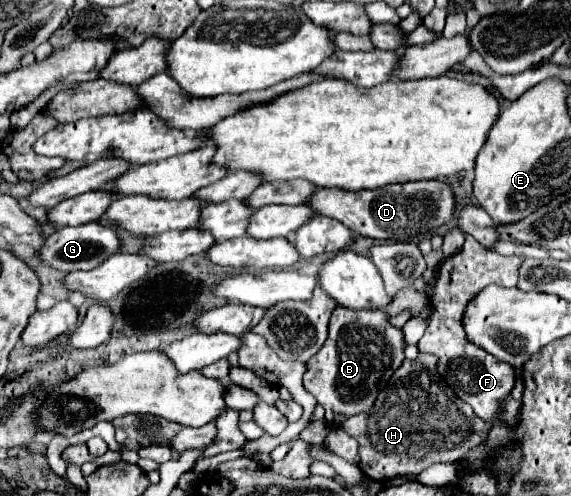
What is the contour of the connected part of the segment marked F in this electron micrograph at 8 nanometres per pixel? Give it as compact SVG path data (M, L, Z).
M466 236L464 248L440 264L442 268L438 270L432 288L424 282L424 276L420 276L414 282L416 290L426 292L430 302L428 306L432 312L424 336L418 340L418 350L430 352L432 356L438 358L436 364L438 374L458 394L458 398L468 402L474 408L476 416L480 416L486 422L498 422L500 400L510 394L514 384L514 368L506 362L496 360L492 354L472 344L464 336L460 316L464 314L468 300L488 284L498 282L500 286L516 286L516 272L520 268L520 260L524 260L524 256L500 256L480 246L476 240L472 240L472 236Z

